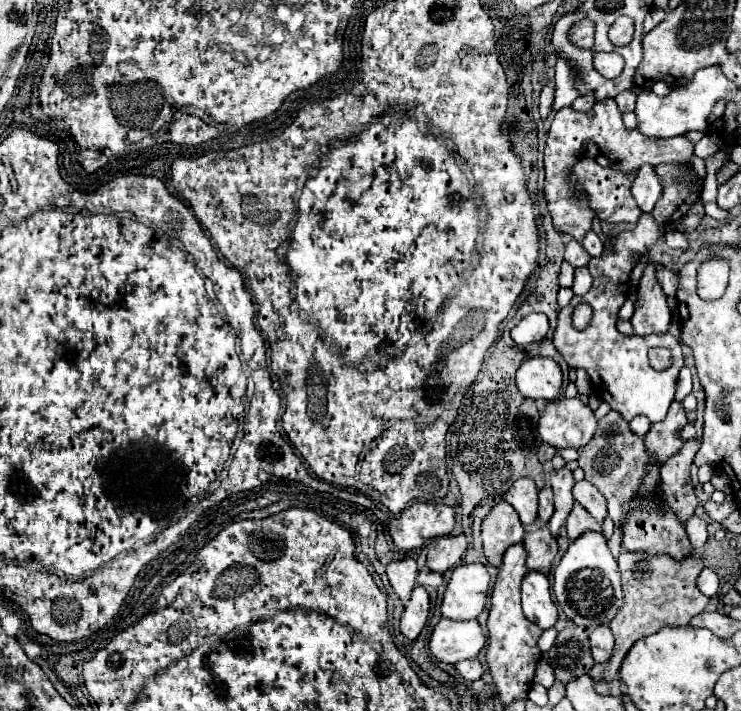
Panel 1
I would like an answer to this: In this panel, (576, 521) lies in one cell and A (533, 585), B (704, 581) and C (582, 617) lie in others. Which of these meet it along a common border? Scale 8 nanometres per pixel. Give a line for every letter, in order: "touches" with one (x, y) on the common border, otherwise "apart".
A: apart
B: apart
C: touches (586, 532)

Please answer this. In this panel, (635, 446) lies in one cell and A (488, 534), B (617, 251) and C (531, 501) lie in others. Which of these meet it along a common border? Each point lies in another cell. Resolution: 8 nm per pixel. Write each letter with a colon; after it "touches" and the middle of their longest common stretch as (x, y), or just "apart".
A: apart
B: touches (620, 415)
C: apart

